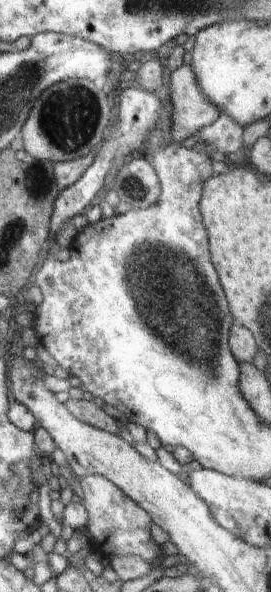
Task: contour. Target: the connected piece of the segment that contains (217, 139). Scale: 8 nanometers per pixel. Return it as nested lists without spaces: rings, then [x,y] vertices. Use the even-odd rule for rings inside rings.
[[[219,114],[218,119],[210,126],[203,127],[198,132],[201,143],[214,145],[213,151],[217,150],[224,155],[233,154],[244,146],[244,128],[240,127],[234,120],[227,115]]]

